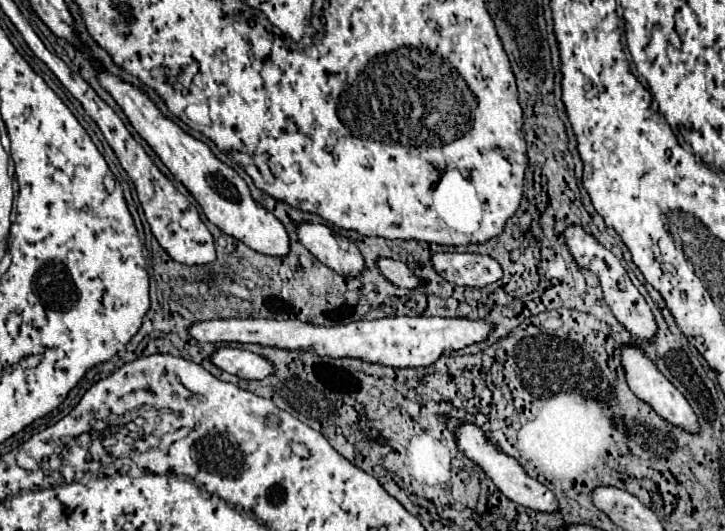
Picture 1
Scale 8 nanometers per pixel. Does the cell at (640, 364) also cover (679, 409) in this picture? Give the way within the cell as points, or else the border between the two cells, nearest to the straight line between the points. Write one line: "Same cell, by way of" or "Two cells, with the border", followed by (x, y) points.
Same cell, by way of (654, 391)

